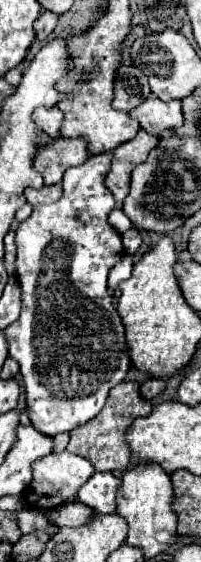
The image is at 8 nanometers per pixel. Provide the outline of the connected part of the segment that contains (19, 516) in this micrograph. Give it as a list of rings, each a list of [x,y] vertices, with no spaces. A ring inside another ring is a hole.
[[[22,509],[22,511],[16,511],[16,521],[18,521],[18,527],[24,535],[28,533],[34,533],[34,531],[46,531],[48,535],[54,535],[58,531],[58,527],[50,525],[48,517],[36,509]]]

